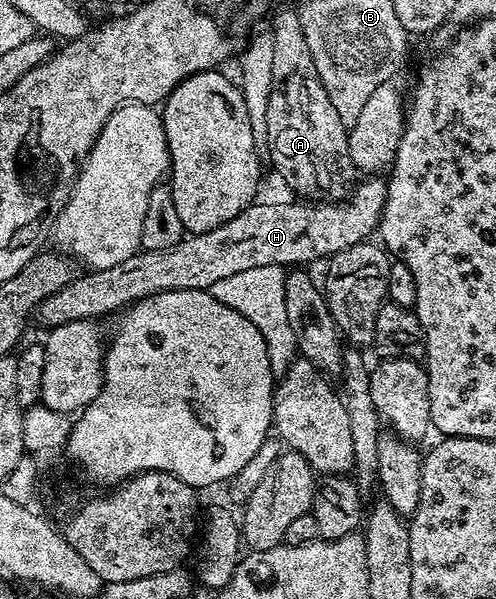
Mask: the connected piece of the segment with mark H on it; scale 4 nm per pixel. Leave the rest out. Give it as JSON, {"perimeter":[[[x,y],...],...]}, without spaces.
{"perimeter":[[[367,177],[352,190],[346,199],[338,203],[320,202],[316,205],[311,201],[295,201],[299,203],[250,203],[245,210],[237,213],[233,221],[225,221],[225,225],[217,225],[217,229],[209,229],[209,233],[200,235],[188,234],[173,249],[164,251],[138,250],[135,254],[125,257],[121,265],[113,265],[100,271],[88,270],[76,274],[75,279],[45,301],[37,312],[37,319],[50,329],[57,325],[65,325],[69,321],[95,319],[109,311],[118,312],[147,295],[156,295],[158,291],[210,291],[217,281],[225,281],[225,277],[233,277],[233,273],[245,273],[245,269],[258,267],[282,267],[288,265],[307,265],[314,259],[326,261],[338,251],[349,249],[358,243],[368,242],[376,234],[379,219],[383,216],[387,201],[387,184],[382,178]]]}

